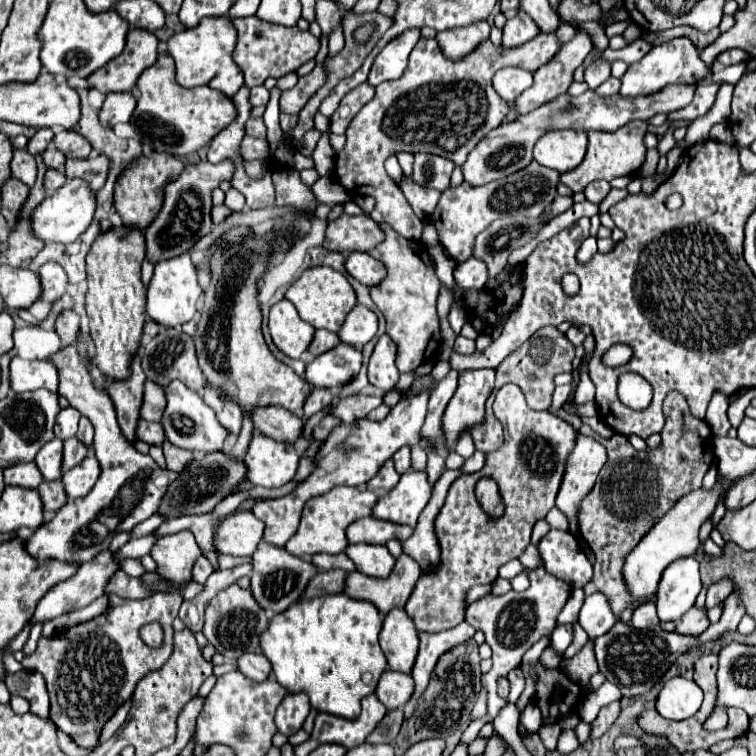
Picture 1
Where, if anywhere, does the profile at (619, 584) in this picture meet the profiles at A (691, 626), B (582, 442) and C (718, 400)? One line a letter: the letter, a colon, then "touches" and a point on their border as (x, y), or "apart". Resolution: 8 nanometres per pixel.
A: apart
B: touches (595, 479)
C: touches (709, 427)

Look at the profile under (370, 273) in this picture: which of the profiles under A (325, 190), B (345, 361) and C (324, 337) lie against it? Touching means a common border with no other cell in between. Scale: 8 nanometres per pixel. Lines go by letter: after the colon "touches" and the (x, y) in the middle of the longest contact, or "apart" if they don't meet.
A: apart
B: apart
C: apart

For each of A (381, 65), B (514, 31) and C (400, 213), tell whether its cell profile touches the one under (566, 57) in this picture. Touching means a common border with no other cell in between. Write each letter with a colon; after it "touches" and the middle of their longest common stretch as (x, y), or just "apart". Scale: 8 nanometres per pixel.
A: apart
B: apart
C: touches (549, 61)

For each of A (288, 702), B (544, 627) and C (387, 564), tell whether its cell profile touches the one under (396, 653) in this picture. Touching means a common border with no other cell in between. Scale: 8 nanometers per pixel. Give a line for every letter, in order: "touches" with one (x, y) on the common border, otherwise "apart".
A: apart
B: apart
C: apart

